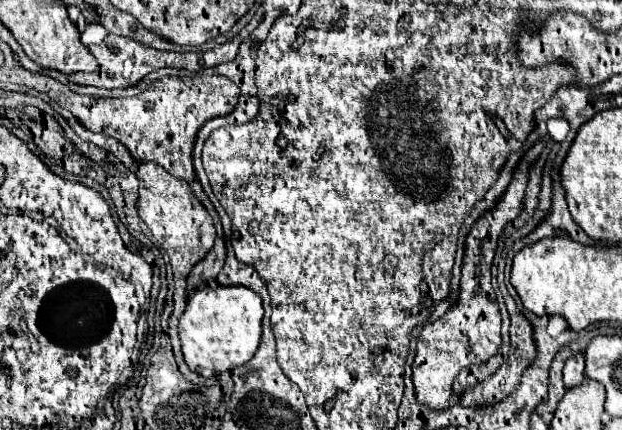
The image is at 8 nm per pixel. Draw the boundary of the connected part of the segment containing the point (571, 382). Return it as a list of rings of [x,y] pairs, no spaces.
[[[574,354],[564,366],[564,386],[574,388],[584,380],[584,354]]]

